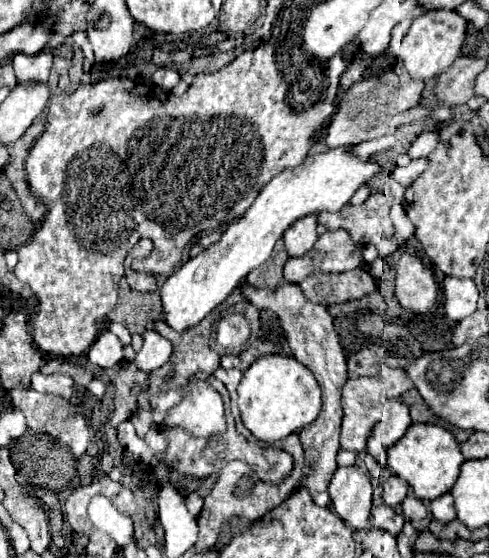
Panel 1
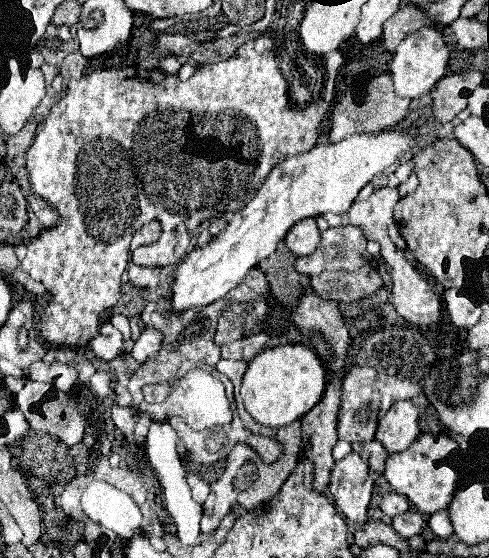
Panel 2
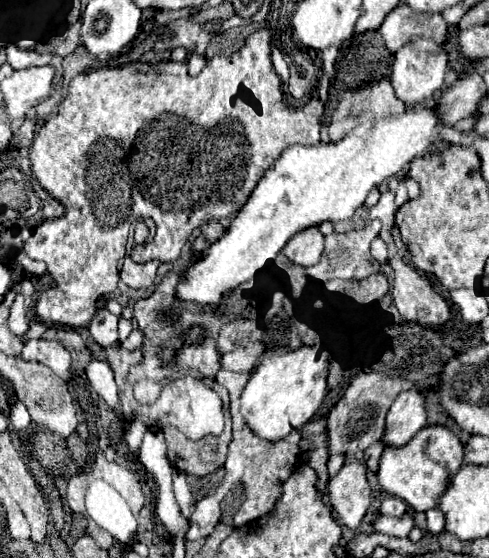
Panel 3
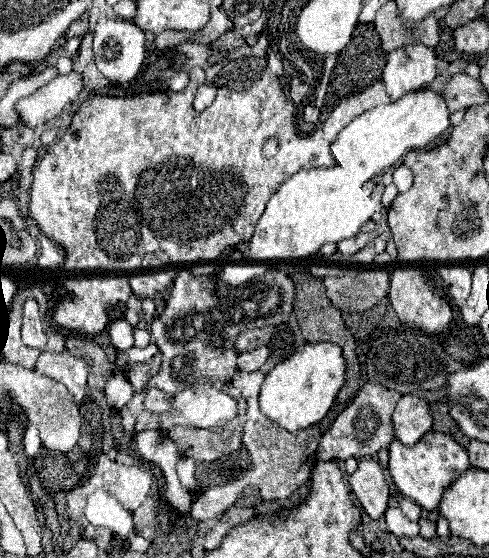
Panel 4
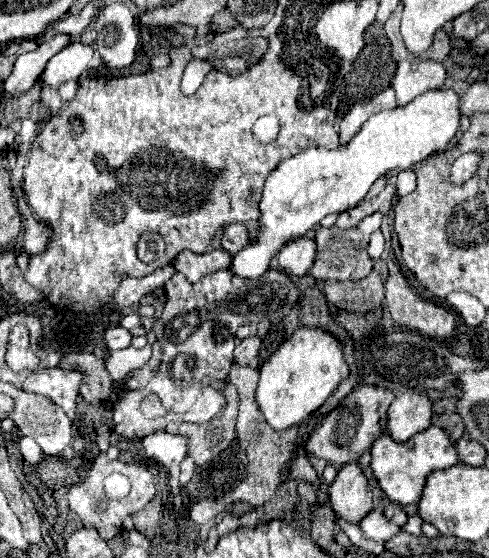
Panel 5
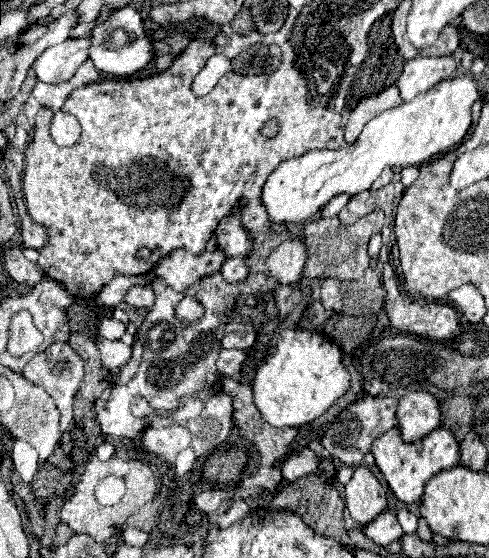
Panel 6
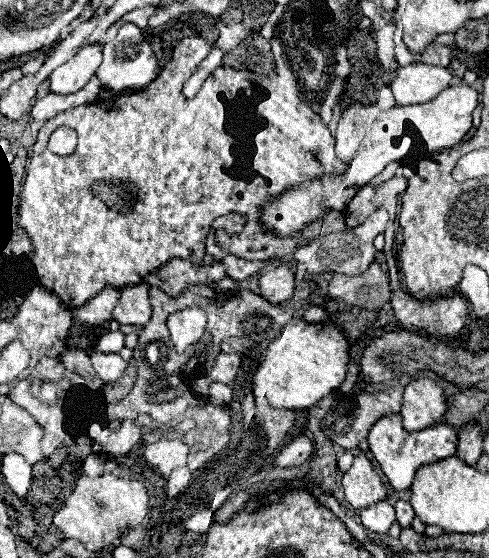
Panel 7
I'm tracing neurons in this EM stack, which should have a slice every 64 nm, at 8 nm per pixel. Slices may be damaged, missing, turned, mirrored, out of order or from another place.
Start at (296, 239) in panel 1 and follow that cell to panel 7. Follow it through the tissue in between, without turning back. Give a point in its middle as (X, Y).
(277, 285)

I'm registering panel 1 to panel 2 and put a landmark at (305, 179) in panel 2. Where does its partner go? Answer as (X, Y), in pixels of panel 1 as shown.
(300, 183)

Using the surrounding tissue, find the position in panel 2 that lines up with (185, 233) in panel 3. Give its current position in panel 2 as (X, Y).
(192, 231)

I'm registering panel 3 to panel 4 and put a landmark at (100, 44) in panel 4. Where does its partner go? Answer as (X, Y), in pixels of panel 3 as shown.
(91, 25)

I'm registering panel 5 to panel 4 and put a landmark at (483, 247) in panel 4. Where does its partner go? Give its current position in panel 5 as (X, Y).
(487, 243)

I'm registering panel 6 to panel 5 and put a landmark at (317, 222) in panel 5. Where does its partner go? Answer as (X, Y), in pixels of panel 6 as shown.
(315, 215)

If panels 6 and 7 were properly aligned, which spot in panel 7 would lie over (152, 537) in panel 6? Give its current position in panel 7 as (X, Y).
(142, 557)

